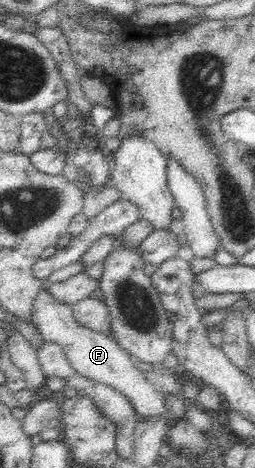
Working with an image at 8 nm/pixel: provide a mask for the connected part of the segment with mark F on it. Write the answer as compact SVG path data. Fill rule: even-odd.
M45 284L33 301L30 317L44 341L61 347L70 367L79 375L91 378L99 384L109 385L119 393L125 394L133 404L139 419L152 418L166 411L164 395L143 377L142 371L135 367L135 360L110 335L79 324L73 316L72 305L58 303Z

